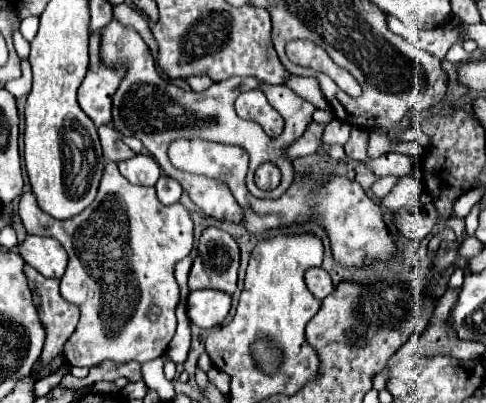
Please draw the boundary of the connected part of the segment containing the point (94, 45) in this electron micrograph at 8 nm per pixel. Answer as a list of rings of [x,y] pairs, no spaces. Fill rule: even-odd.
[[[95,30],[89,40],[89,70],[79,86],[79,106],[95,122],[95,126],[111,122],[111,98],[123,78],[121,70],[117,72],[101,64],[100,42],[99,30]]]

